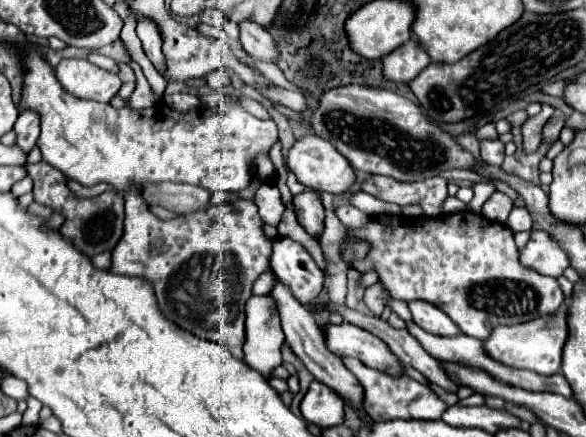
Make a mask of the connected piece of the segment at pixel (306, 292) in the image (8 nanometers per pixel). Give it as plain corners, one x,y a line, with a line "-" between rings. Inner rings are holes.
291,238
275,240
271,270
279,276
281,284
285,284
301,304
309,304
321,292
321,268
315,264
311,254

